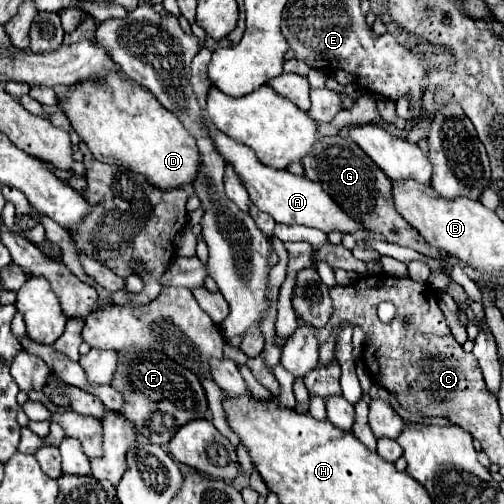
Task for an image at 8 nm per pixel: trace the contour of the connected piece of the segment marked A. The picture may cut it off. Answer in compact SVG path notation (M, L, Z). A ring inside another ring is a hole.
M202 116L202 126L208 130L208 136L212 138L218 154L224 158L226 164L232 164L236 176L242 180L244 188L250 194L250 200L254 202L254 206L266 214L270 214L276 222L282 224L304 224L304 226L312 226L318 228L322 232L330 232L330 230L340 230L340 232L354 232L360 230L362 226L356 224L352 218L348 218L348 214L340 212L340 206L320 188L320 184L310 182L308 178L300 178L294 176L290 172L280 172L274 168L264 166L256 154L252 152L252 148L248 148L242 142L236 142L234 138L230 138L228 134L220 132L212 122L208 122L208 118Z

